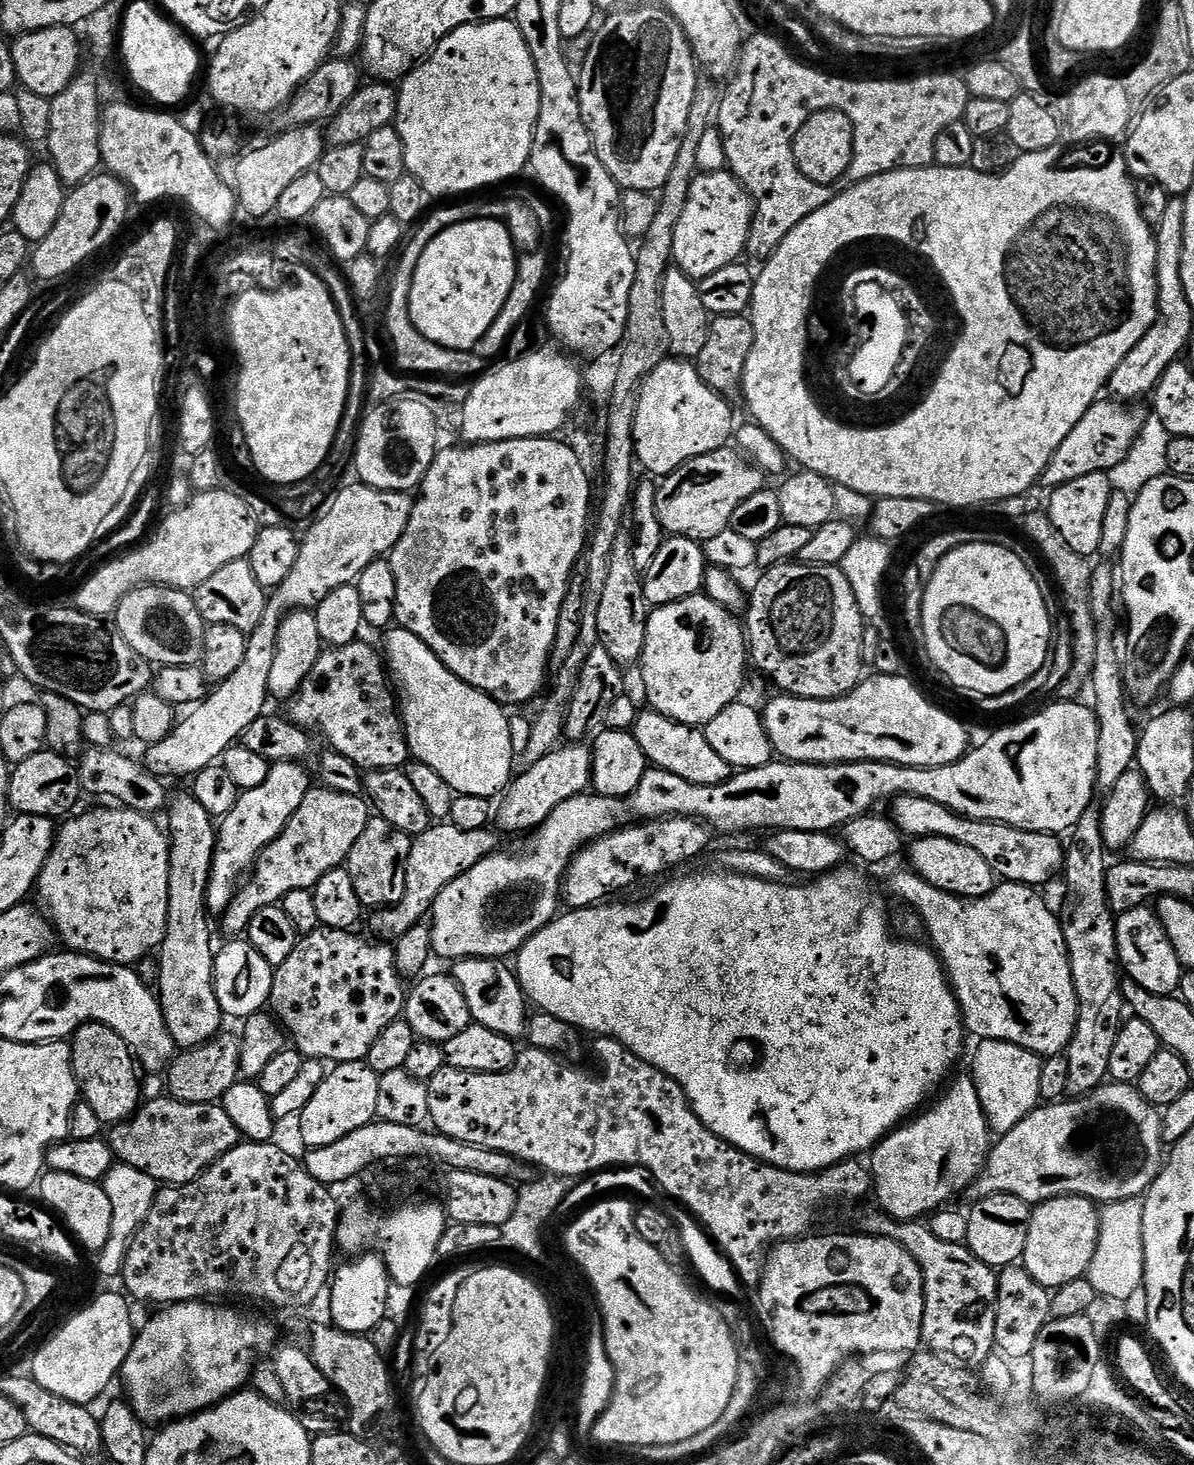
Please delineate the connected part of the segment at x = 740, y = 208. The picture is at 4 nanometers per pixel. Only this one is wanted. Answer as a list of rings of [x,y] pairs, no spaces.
[[[700,172],[693,176],[692,185],[688,188],[688,193],[682,206],[682,218],[678,218],[678,227],[674,230],[674,250],[672,259],[675,267],[682,269],[691,280],[700,281],[714,270],[722,270],[722,266],[730,266],[737,263],[745,255],[750,230],[752,229],[752,218],[754,215],[754,205],[748,191],[745,190],[731,172]]]

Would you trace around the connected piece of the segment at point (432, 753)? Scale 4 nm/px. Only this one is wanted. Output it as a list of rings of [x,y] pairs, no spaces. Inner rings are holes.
[[[399,626],[383,633],[380,652],[389,675],[389,683],[397,697],[401,720],[407,734],[409,753],[417,763],[437,771],[453,793],[461,796],[493,799],[511,783],[516,767],[516,741],[510,734],[510,718],[503,705],[492,696],[462,682],[416,634]]]

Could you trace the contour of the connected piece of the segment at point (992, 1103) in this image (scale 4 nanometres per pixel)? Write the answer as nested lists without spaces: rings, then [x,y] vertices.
[[[980,1040],[976,1057],[972,1060],[970,1075],[976,1083],[984,1117],[993,1133],[1003,1134],[1014,1130],[1041,1103],[1038,1094],[1038,1077],[1042,1060],[1036,1053],[1005,1040]]]

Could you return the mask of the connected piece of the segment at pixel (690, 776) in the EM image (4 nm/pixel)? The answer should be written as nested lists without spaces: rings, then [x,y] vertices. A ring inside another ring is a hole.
[[[640,710],[636,714],[636,724],[630,731],[638,746],[642,746],[644,757],[651,767],[678,774],[678,778],[686,778],[686,782],[698,786],[718,786],[734,774],[732,765],[722,758],[722,754],[718,754],[718,750],[714,750],[714,746],[710,746],[699,727],[674,722],[651,710]]]

